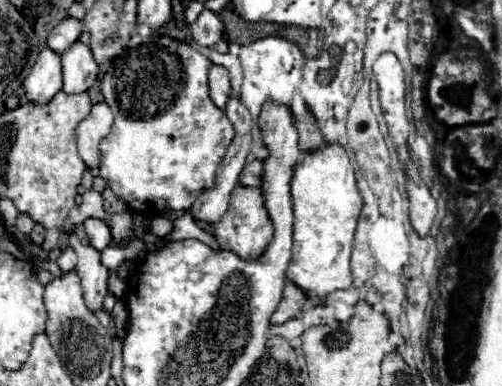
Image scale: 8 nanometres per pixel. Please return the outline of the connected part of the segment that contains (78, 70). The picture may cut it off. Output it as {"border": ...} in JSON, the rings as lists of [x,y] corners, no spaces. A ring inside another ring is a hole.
{"border":[[[75,42],[69,50],[61,54],[63,58],[63,92],[79,94],[93,86],[97,80],[99,66],[87,44]]]}

